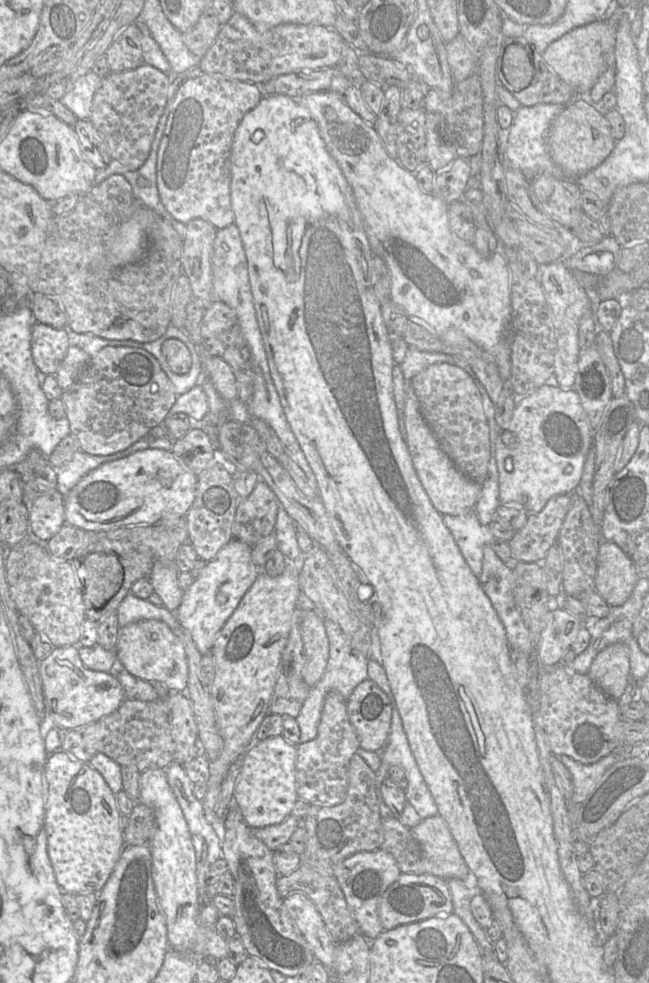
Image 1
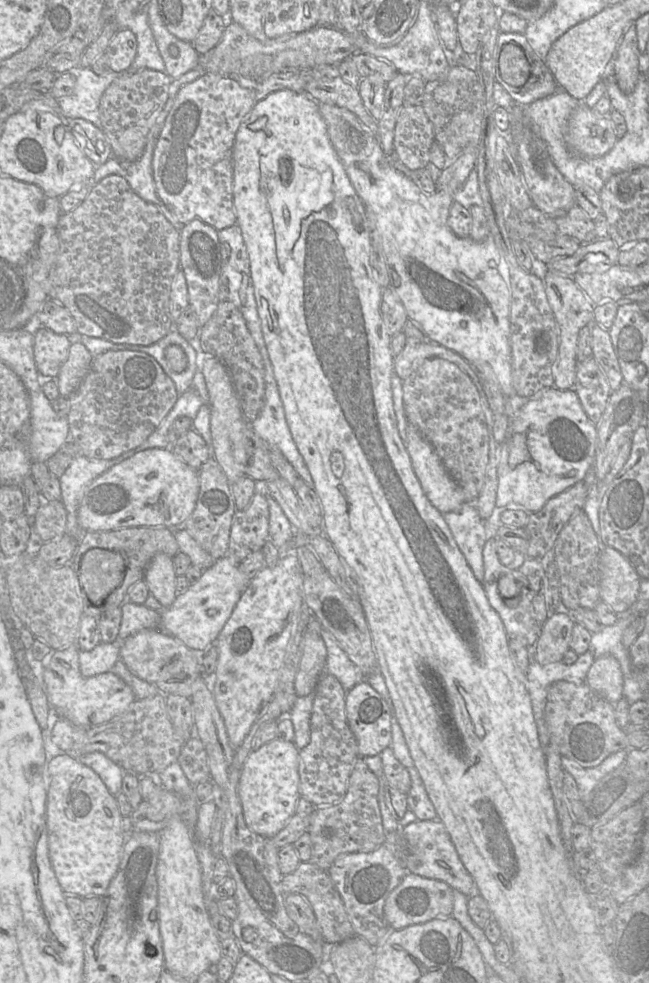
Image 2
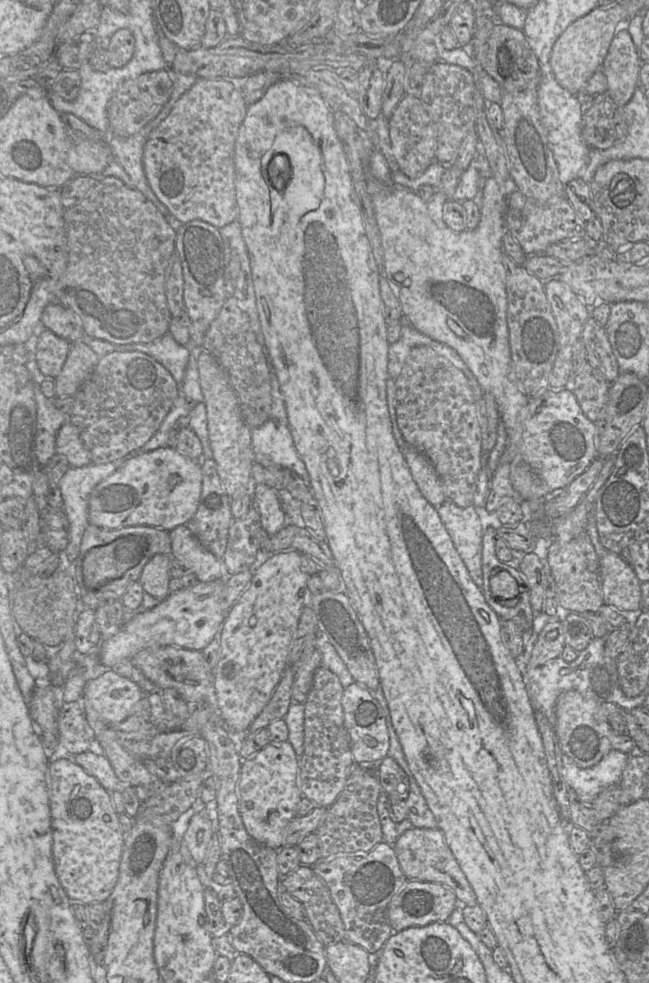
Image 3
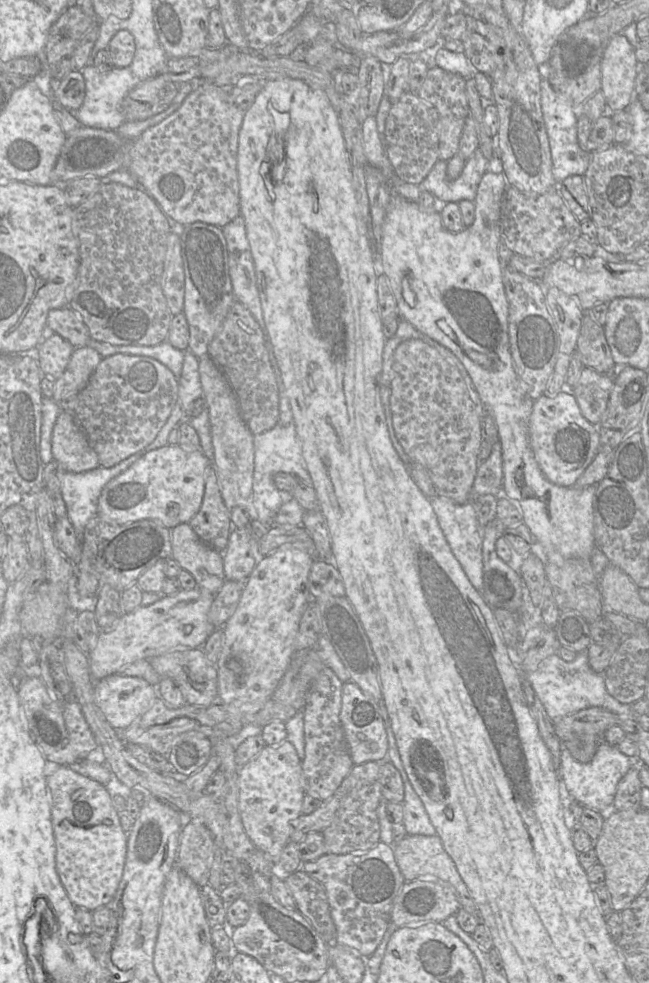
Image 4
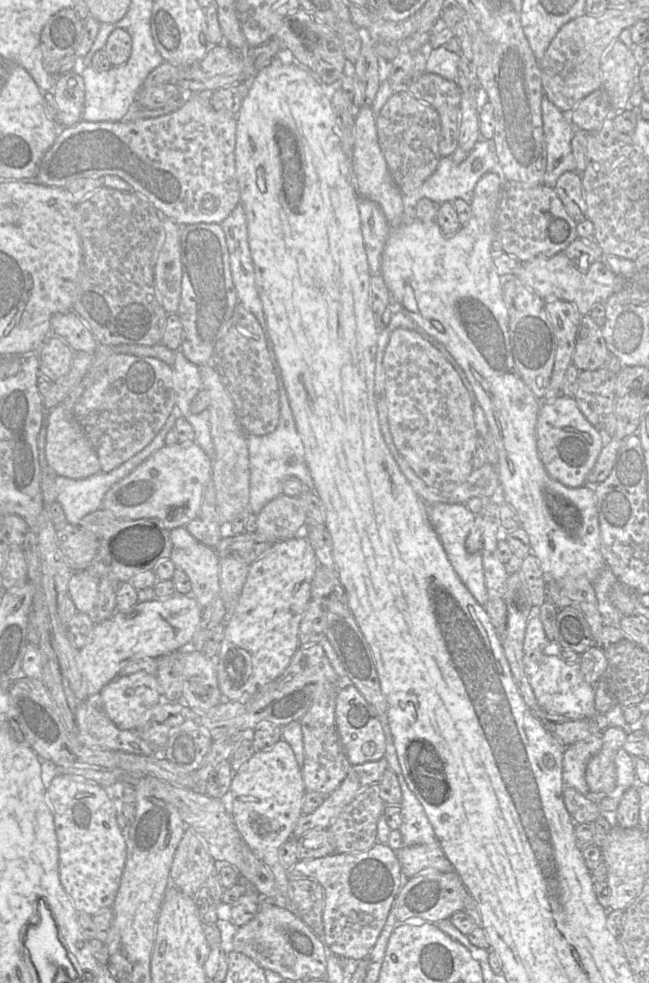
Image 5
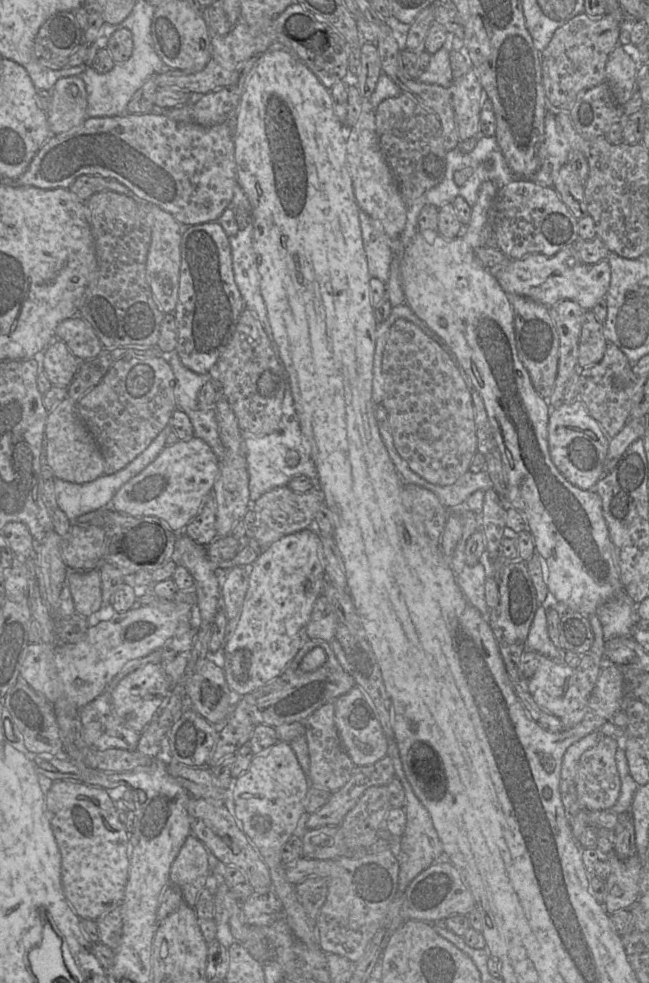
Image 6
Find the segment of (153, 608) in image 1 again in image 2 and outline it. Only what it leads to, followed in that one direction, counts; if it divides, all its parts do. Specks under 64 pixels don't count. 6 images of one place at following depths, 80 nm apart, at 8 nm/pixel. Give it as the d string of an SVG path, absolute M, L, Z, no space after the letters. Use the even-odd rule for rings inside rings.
M126 600L122 606L122 621L119 640L123 641L132 634L146 628L161 627L161 612L150 609L144 604Z

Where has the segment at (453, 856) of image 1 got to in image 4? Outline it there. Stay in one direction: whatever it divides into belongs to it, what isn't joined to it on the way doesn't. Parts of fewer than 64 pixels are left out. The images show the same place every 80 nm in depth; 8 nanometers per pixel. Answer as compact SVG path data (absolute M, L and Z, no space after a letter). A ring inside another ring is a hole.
M408 835L397 844L393 844L396 863L405 881L416 879L437 880L451 887L457 895L460 905L467 912L480 917L480 910L468 887L461 878L455 863L445 851L442 841L438 835Z

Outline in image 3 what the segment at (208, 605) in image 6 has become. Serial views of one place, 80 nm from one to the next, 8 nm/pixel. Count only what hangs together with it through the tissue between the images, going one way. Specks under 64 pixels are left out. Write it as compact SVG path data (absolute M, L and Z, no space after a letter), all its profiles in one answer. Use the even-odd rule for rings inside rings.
M186 524L170 531L170 537L172 559L177 559L186 569L194 572L200 582L225 580L223 561L205 547Z

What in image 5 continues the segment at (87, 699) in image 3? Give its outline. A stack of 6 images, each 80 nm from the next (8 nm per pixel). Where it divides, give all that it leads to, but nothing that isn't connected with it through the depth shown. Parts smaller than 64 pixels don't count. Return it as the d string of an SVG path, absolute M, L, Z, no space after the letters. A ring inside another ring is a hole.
M144 671L116 677L101 690L99 695L104 713L121 730L135 730L145 724L152 710L164 700L156 676Z

